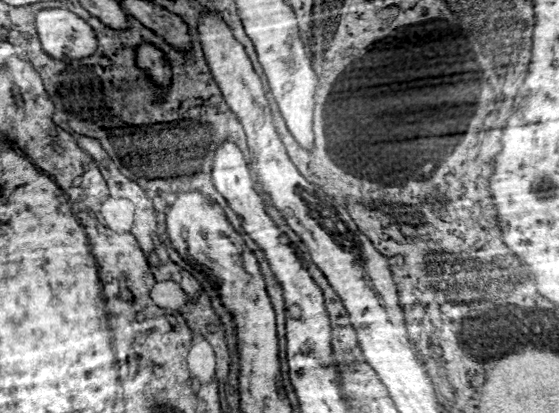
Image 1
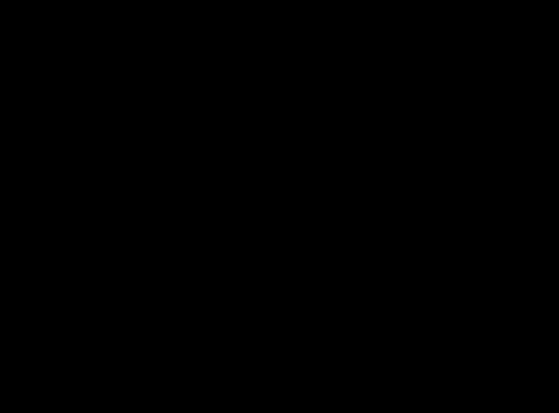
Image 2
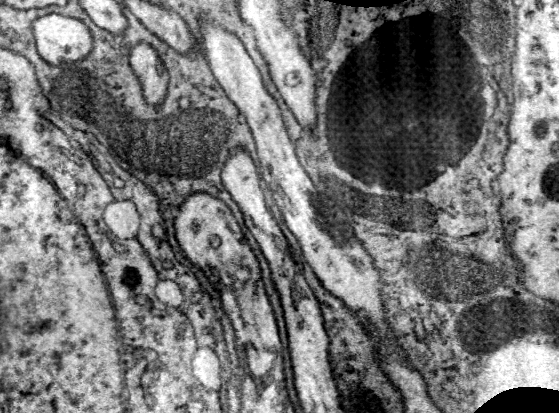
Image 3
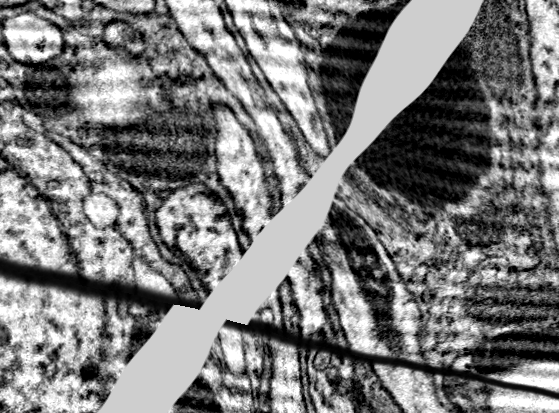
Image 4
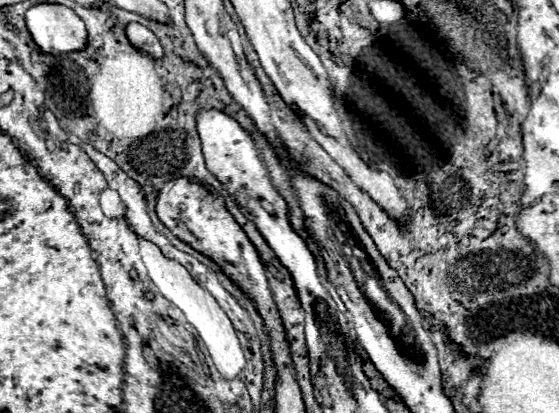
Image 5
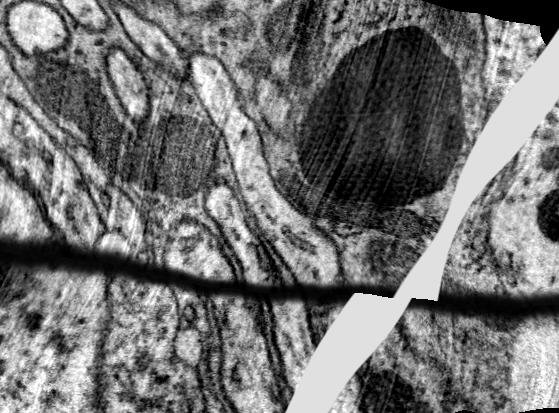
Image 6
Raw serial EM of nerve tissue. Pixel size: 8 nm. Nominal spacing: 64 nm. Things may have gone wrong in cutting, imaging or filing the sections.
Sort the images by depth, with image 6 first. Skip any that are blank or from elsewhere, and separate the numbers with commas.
6, 3, 1, 4, 5

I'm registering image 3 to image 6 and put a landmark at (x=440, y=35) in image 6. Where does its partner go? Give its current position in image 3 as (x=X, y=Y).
(x=462, y=21)

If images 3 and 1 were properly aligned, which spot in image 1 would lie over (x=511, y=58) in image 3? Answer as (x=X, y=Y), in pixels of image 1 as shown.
(x=520, y=60)

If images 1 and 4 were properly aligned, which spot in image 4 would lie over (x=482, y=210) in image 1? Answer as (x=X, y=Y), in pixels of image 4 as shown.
(x=530, y=241)

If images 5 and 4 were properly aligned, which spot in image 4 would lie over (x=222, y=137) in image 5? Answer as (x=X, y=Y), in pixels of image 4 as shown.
(x=229, y=130)

